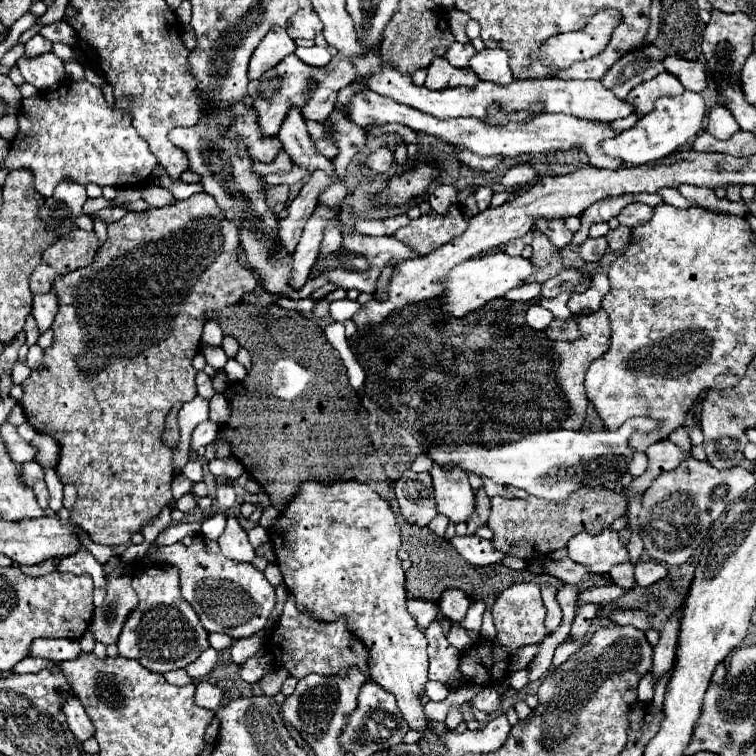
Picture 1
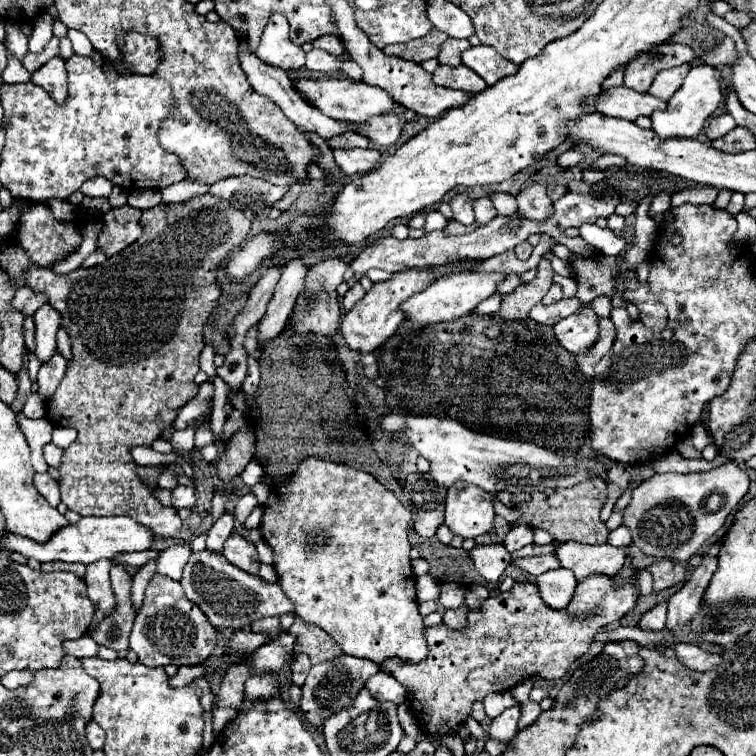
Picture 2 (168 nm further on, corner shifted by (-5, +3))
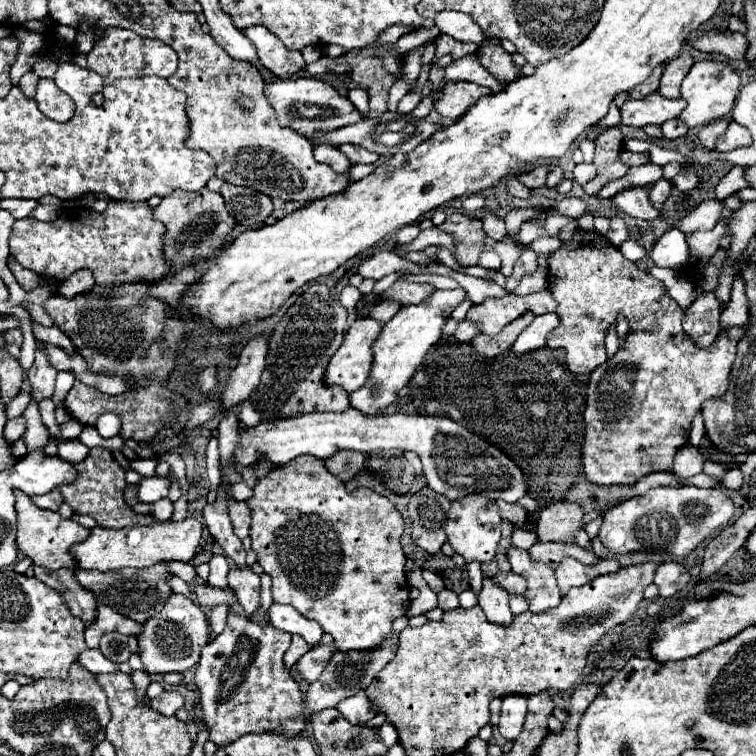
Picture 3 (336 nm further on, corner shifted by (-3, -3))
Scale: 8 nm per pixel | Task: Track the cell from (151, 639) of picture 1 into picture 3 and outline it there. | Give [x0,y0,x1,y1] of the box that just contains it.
[139,594,209,674]

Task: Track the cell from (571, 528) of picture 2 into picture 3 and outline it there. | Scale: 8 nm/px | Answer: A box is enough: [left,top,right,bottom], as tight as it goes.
[537,502,583,542]

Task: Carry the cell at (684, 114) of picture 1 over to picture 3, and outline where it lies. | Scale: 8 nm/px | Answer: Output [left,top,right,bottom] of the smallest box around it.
[679,60,741,128]

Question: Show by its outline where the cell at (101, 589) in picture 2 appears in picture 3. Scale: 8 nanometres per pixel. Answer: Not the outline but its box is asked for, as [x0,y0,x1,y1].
[85,604,143,648]

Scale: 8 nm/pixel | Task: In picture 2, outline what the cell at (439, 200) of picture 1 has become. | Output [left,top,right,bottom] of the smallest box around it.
[449,192,475,224]

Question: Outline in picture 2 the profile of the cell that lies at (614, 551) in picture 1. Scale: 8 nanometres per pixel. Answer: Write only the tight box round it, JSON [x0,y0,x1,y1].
[555,542,625,582]

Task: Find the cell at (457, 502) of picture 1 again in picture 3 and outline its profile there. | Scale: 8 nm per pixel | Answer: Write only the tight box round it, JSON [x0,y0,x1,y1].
[445,494,501,562]

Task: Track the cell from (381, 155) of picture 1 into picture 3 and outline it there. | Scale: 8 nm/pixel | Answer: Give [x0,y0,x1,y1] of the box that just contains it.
[313,146,351,174]

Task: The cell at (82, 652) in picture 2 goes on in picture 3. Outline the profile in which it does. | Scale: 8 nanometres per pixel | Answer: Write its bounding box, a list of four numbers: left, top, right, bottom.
[79,650,119,674]

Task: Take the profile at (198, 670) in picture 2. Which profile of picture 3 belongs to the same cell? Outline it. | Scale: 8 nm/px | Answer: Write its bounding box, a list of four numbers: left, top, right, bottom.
[149,692,183,716]

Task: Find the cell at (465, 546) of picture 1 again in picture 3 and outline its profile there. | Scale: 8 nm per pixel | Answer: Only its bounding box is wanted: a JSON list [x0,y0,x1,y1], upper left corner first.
[479,578,511,626]

